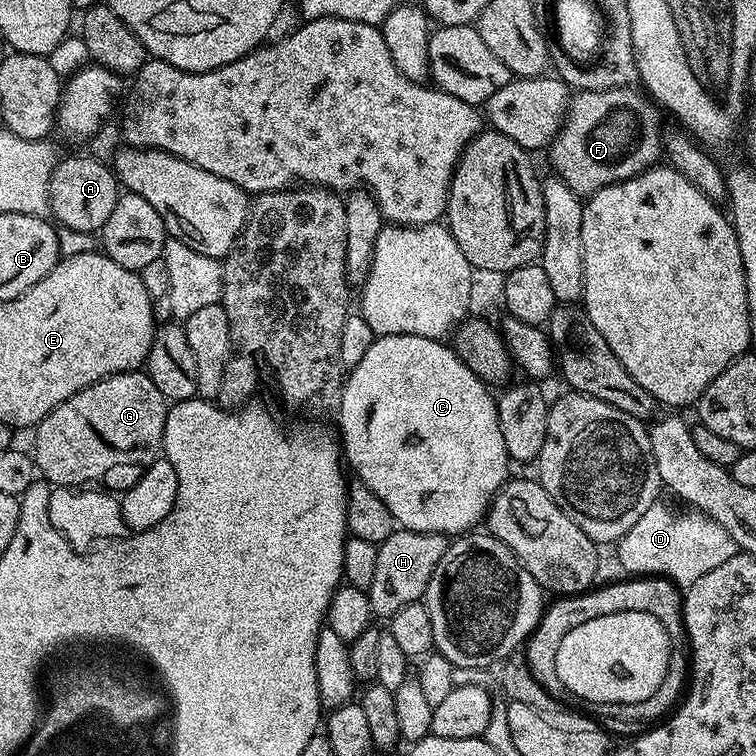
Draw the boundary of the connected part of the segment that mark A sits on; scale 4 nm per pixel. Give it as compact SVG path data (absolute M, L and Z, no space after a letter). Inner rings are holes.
M68 156L57 163L48 183L48 207L57 225L75 232L99 233L118 195L115 171L92 156ZM117 188L117 189L116 189Z

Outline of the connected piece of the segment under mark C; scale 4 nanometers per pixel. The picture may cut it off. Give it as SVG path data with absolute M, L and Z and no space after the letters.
M394 334L393 336L376 336L373 344L360 356L356 365L351 365L347 373L344 386L340 389L340 436L342 441L342 456L347 467L356 471L355 479L365 484L382 502L386 502L386 510L396 519L397 525L405 532L433 532L449 538L455 538L461 534L468 534L477 527L476 524L485 519L487 510L492 504L492 499L497 492L504 487L509 479L508 467L510 461L506 442L502 442L502 426L498 426L498 410L496 409L497 397L493 389L466 366L463 357L459 355L455 347L449 346L444 340L431 340L414 334Z

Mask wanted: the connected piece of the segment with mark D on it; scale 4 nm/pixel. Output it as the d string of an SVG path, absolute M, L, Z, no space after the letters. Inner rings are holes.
M657 502L647 508L638 522L617 541L618 560L634 576L669 578L680 588L693 585L703 574L736 555L736 543L726 530L703 512L674 512ZM685 512L685 513L684 513Z

